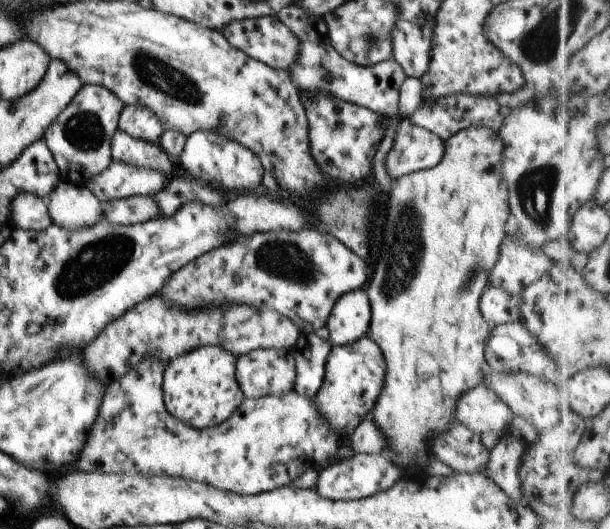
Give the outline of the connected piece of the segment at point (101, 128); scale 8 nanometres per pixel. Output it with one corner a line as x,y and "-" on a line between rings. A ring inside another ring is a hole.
83,85
43,136
62,180
87,186
88,180
102,174
112,164
112,136
118,129
120,114
124,107
118,97
105,86

